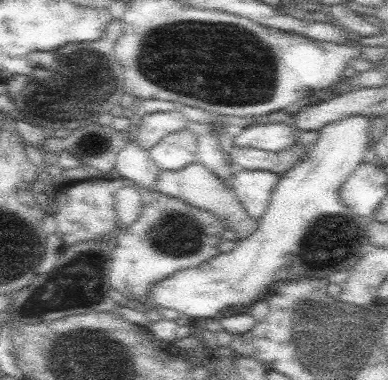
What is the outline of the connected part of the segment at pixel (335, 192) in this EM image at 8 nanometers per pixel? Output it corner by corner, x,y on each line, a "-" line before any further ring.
353,115
322,126
318,130
317,141
306,150
301,163
297,163
292,169
280,175
277,187
271,195
269,207
261,217
255,232
237,241
231,252
219,253
201,266
183,269
153,284
149,292
150,306
159,309
173,308
203,322
205,319
219,319
225,314
249,309
250,305
263,299
269,288
280,281
280,278
282,280
327,278
336,272
353,268
355,263
372,249
368,233
371,220
353,214
341,199
341,188
345,180
360,166
370,148
371,118
372,116

